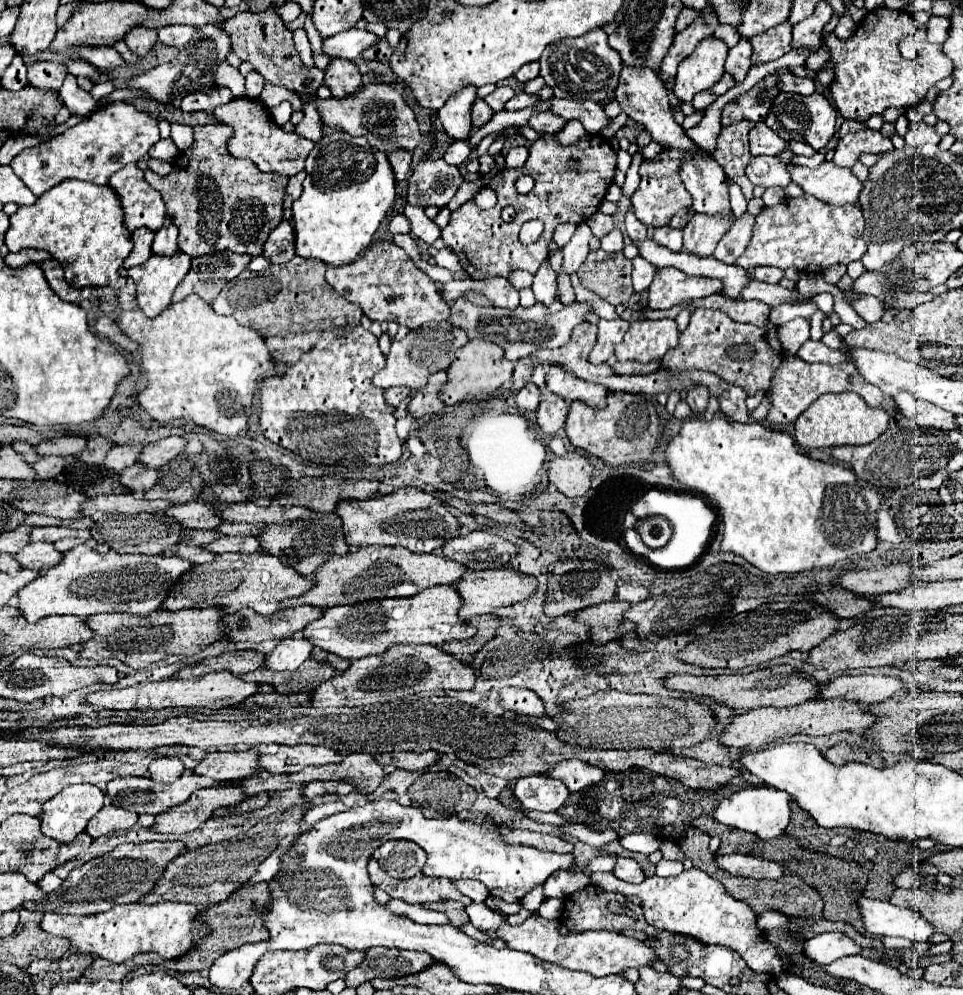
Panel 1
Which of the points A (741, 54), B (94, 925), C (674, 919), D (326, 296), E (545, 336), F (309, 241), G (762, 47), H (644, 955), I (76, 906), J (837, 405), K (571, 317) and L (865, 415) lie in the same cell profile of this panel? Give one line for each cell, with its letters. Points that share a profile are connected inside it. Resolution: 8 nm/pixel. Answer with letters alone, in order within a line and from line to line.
A
B
C
D
E K
F
G
H
I
J L

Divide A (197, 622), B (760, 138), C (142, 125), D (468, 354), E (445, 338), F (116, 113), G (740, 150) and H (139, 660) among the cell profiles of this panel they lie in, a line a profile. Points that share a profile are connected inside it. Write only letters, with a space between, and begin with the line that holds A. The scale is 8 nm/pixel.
A H
B
C F
D
E
G

